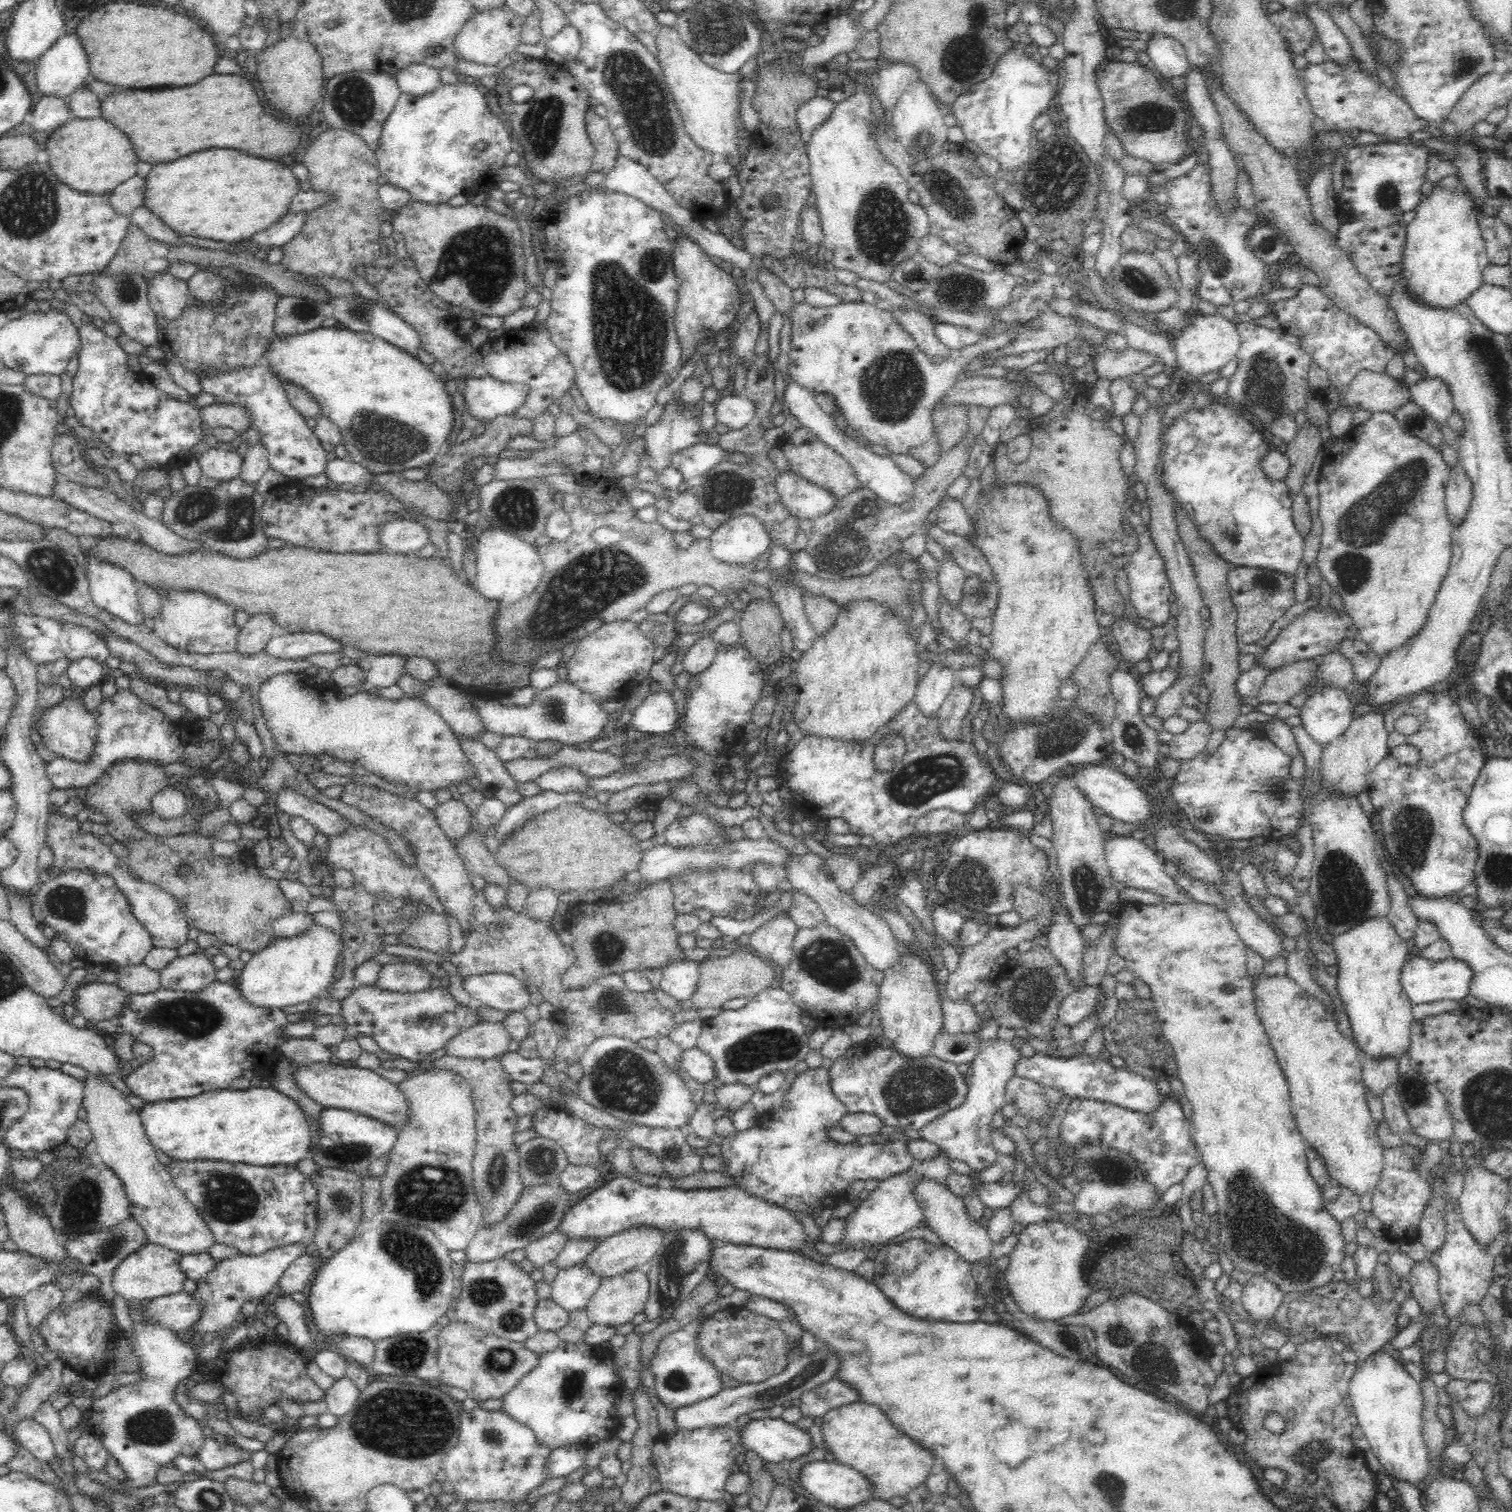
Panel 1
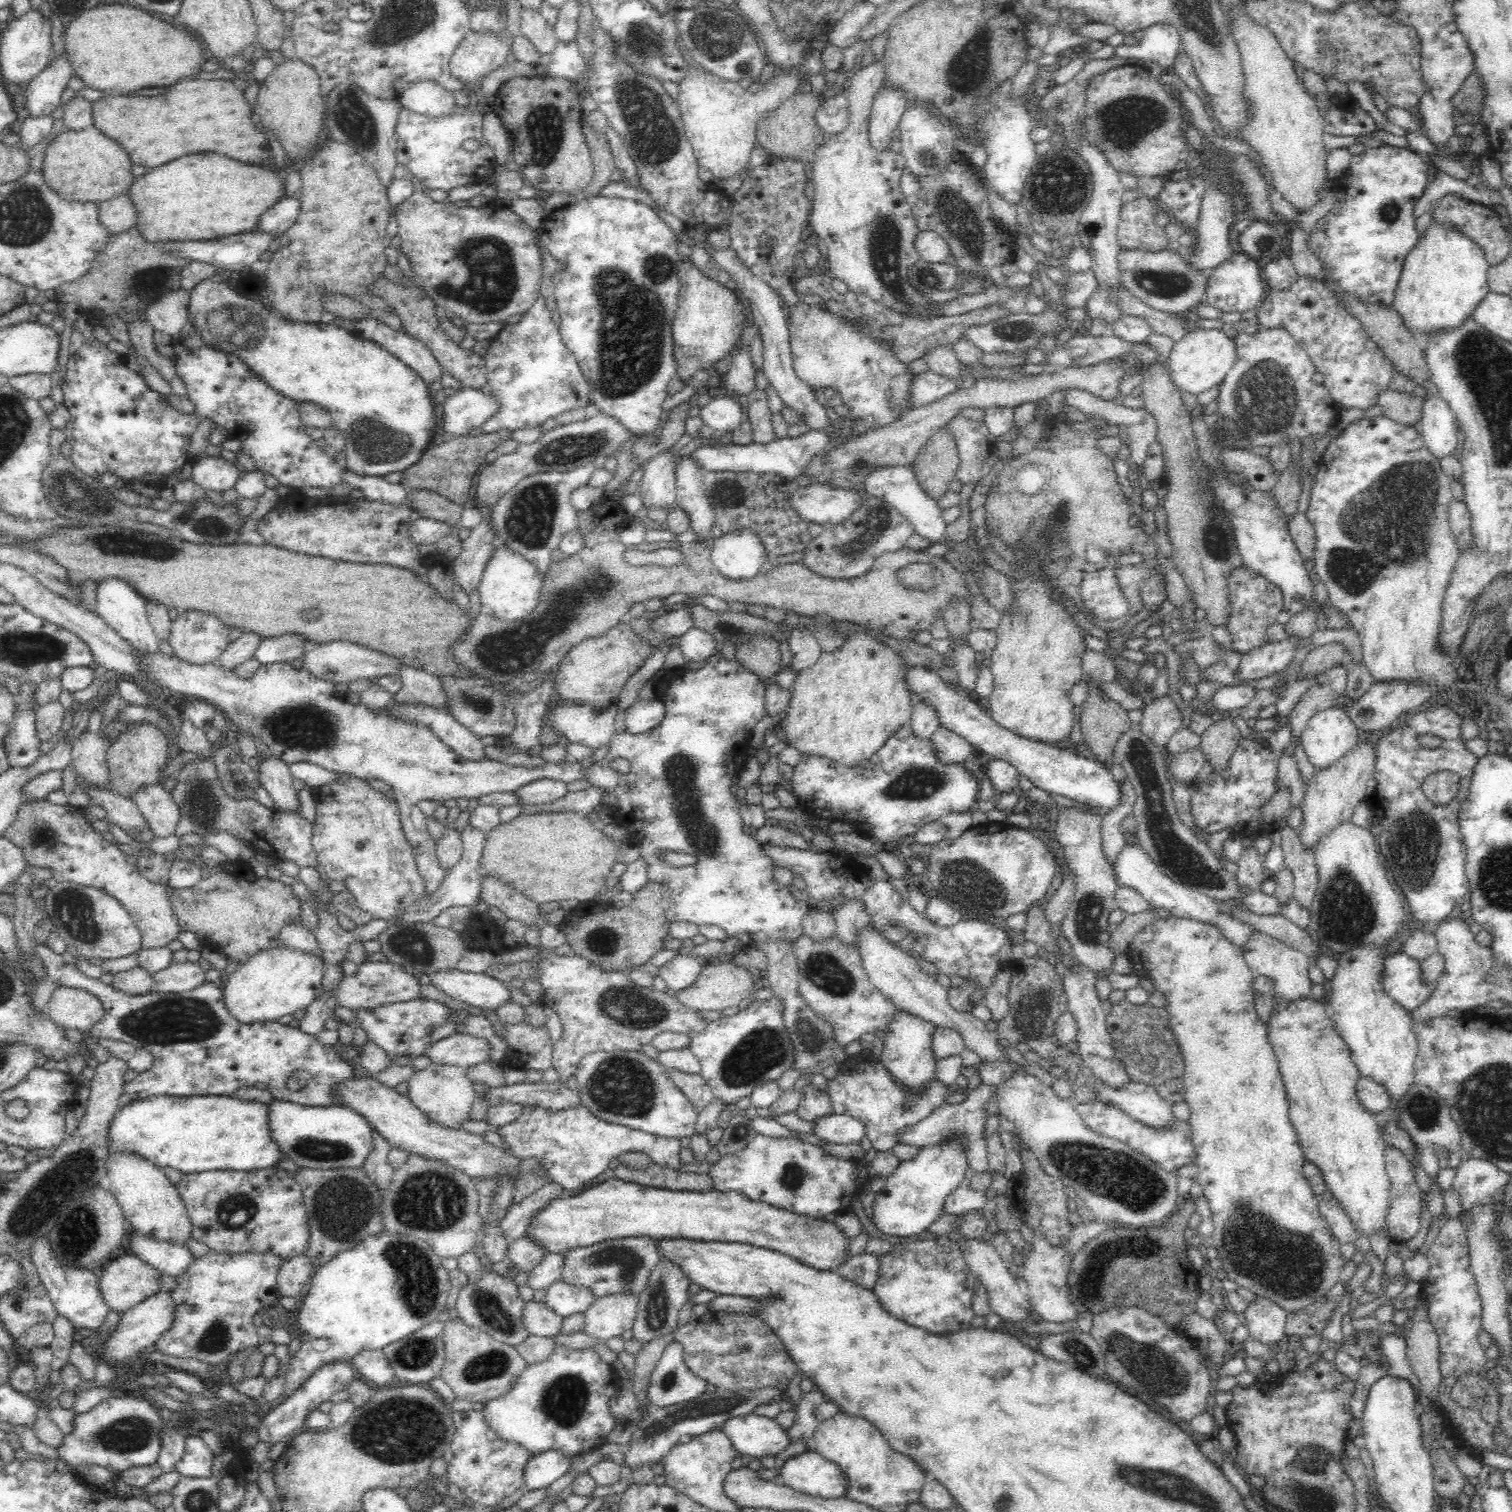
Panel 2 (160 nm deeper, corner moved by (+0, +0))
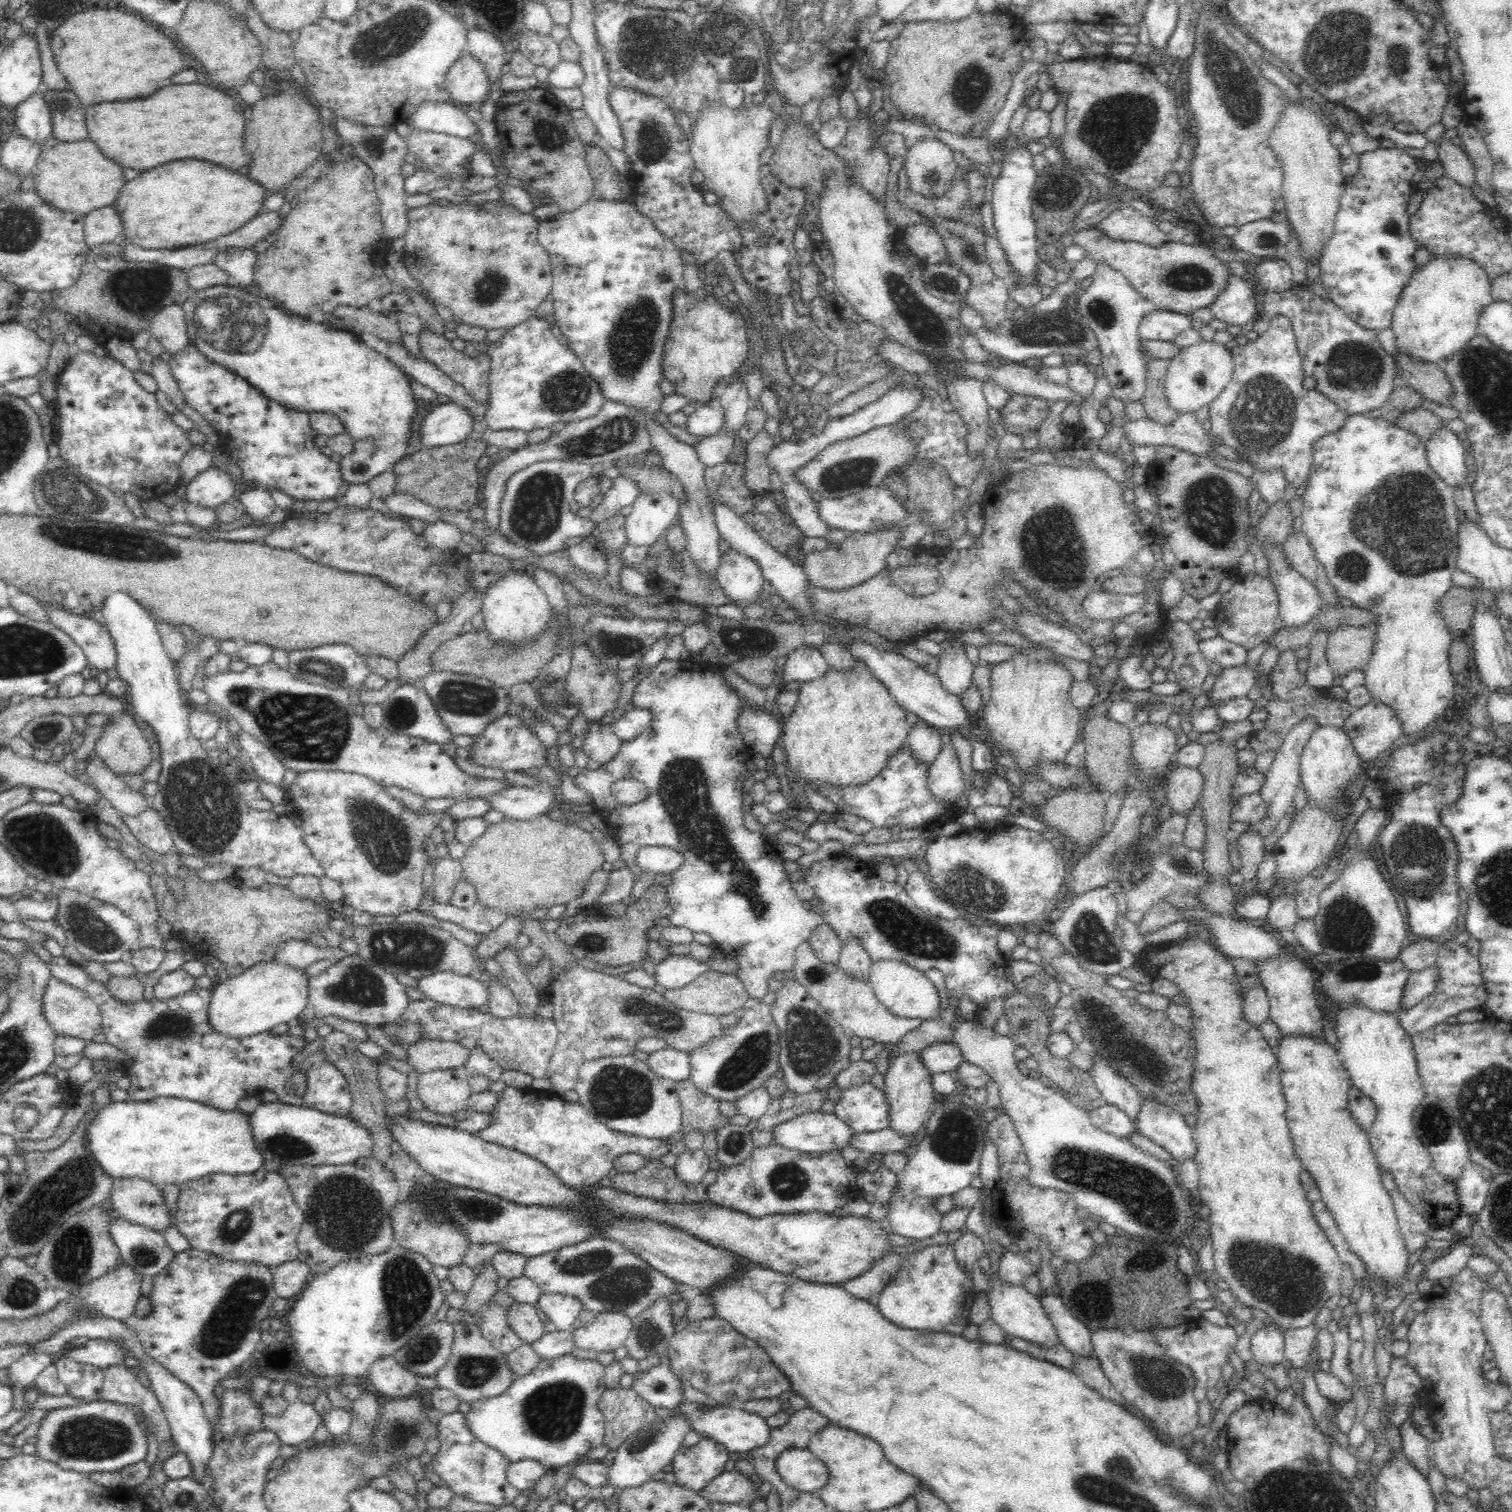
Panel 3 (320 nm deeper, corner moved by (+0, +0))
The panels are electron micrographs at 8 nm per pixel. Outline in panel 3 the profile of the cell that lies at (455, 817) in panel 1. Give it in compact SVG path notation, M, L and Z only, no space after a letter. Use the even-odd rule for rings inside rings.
M449 855L439 860L434 869L432 894L437 904L451 904L454 886L463 879L460 862L452 860Z

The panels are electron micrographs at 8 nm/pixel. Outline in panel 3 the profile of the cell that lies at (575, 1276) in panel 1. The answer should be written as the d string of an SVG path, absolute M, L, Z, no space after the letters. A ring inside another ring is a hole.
M542 1293L534 1304L546 1314L556 1331L571 1332L578 1316L583 1311L582 1303L574 1296Z

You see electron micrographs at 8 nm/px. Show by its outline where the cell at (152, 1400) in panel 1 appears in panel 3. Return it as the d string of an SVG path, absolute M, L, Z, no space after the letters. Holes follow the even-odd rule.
M92 1402L92 1404L80 1403L77 1406L61 1407L46 1412L44 1418L42 1418L38 1427L37 1434L35 1436L38 1441L35 1444L35 1455L48 1462L54 1462L59 1468L63 1470L72 1470L76 1473L92 1474L92 1472L117 1472L126 1466L135 1464L136 1462L144 1460L148 1450L148 1443L146 1442L146 1435L144 1435L144 1429L136 1423L136 1415L131 1410L131 1406L114 1404L112 1402Z

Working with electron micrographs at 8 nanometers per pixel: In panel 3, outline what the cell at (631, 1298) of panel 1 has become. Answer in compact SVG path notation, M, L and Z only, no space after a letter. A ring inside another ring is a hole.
M608 1311L596 1314L596 1320L572 1330L575 1349L612 1353L624 1346L632 1329L632 1322L622 1313Z

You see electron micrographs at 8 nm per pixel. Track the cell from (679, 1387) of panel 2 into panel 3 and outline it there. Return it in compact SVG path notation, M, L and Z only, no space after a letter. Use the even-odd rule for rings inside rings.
M666 1355L660 1357L660 1364L645 1373L634 1375L632 1389L654 1409L676 1409L683 1401L679 1378L670 1371Z

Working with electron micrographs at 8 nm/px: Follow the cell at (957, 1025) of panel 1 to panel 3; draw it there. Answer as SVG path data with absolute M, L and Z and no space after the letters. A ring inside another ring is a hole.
M940 1041L926 1046L920 1052L920 1061L930 1071L936 1074L954 1071L955 1067L964 1060L961 1050L955 1042Z

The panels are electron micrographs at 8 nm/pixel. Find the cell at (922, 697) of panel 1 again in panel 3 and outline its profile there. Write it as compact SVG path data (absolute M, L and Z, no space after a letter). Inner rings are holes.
M919 721L909 730L906 742L916 763L924 763L928 768L942 750L940 733L924 721Z

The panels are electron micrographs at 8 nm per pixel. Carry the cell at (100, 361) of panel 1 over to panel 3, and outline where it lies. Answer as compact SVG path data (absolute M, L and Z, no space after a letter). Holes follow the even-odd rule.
M79 351L64 371L55 378L58 397L53 405L58 408L56 432L60 448L59 457L71 464L84 477L94 480L111 491L130 493L140 502L160 500L172 493L180 480L180 465L191 448L186 431L173 424L171 415L157 402L154 393L143 390L134 379L133 372L107 354L98 358L91 351Z

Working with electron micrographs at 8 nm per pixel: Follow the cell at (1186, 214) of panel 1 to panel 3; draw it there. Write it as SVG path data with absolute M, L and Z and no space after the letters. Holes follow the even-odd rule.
M1230 275L1225 289L1209 306L1212 315L1227 326L1241 326L1247 330L1258 312L1254 294L1250 280Z

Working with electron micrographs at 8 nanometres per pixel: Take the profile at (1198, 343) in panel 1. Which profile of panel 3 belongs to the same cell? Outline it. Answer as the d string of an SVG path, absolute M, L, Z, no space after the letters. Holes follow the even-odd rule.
M1215 341L1206 342L1183 348L1174 358L1170 359L1168 372L1165 378L1165 396L1168 405L1179 416L1182 414L1195 414L1201 408L1212 405L1220 394L1226 389L1232 378L1234 369L1233 356L1222 344Z

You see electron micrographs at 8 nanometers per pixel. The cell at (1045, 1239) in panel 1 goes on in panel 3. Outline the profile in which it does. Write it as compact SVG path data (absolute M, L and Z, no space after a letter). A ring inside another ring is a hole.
M1057 1297L1042 1298L1041 1305L1058 1331L1061 1344L1073 1356L1096 1358L1091 1331L1084 1323L1076 1320L1074 1315L1069 1313L1062 1299Z

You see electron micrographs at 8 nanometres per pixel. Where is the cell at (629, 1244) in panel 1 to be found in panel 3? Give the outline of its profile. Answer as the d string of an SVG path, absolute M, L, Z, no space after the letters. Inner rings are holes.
M598 1236L550 1253L530 1256L522 1275L538 1285L540 1294L574 1296L582 1303L583 1310L596 1314L616 1311L630 1320L638 1318L643 1310L649 1309L660 1297L674 1292L678 1286L682 1291L686 1288L663 1272L654 1270L624 1245Z

